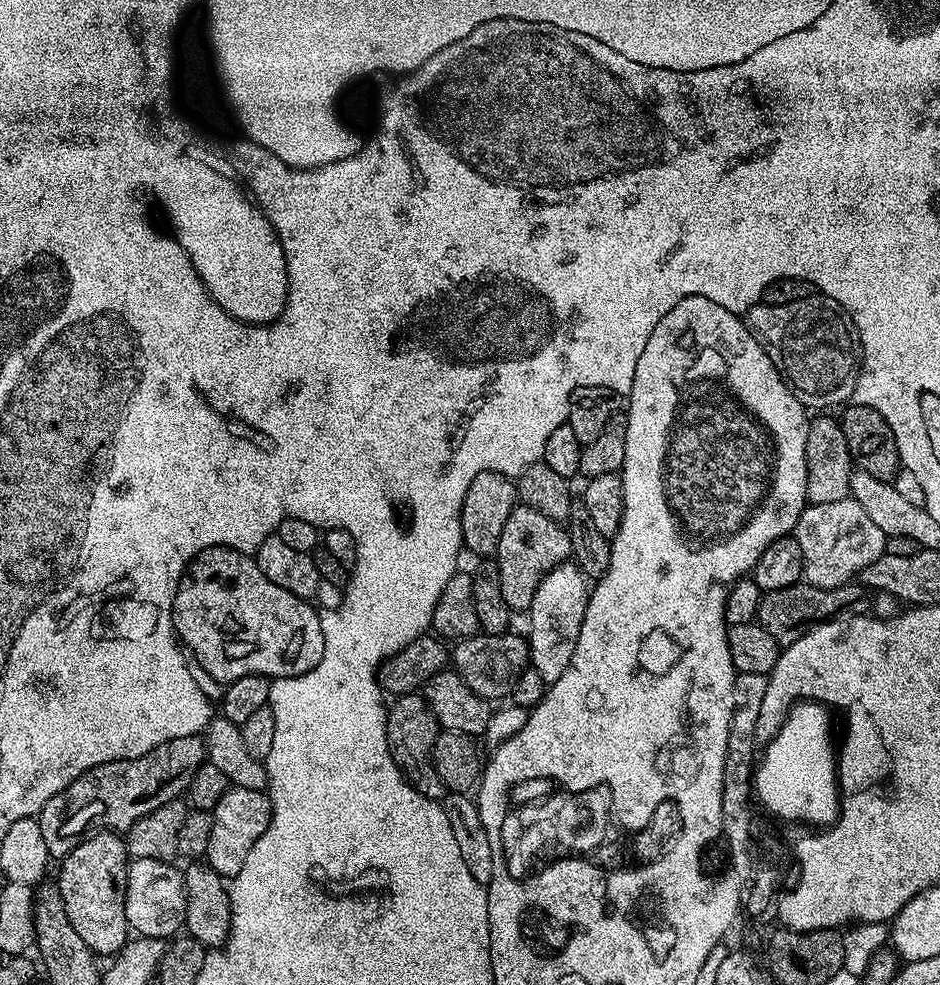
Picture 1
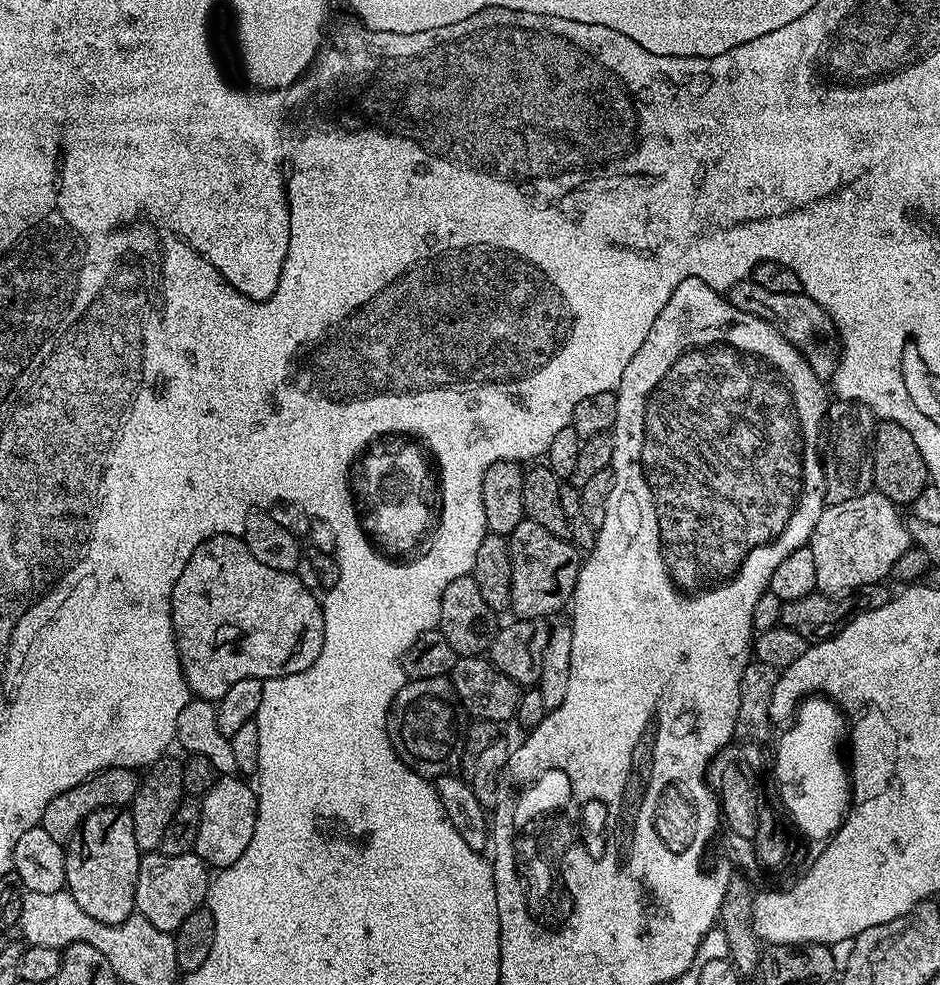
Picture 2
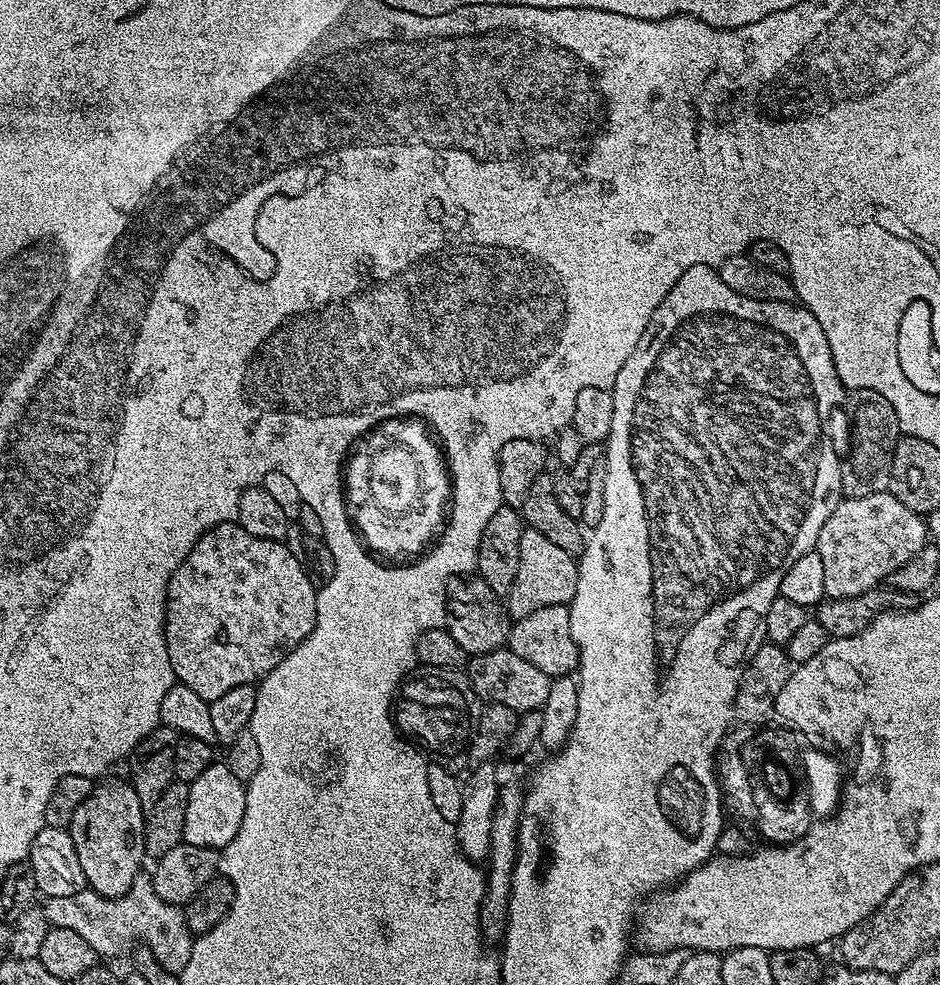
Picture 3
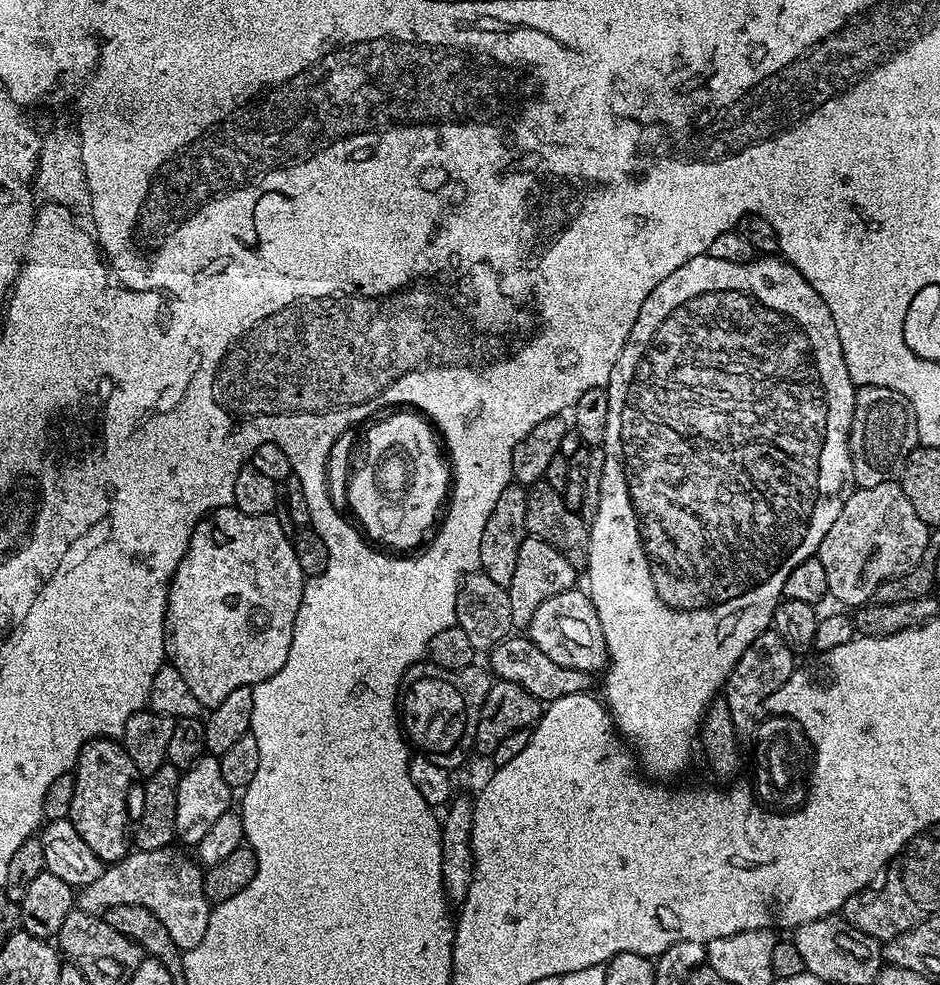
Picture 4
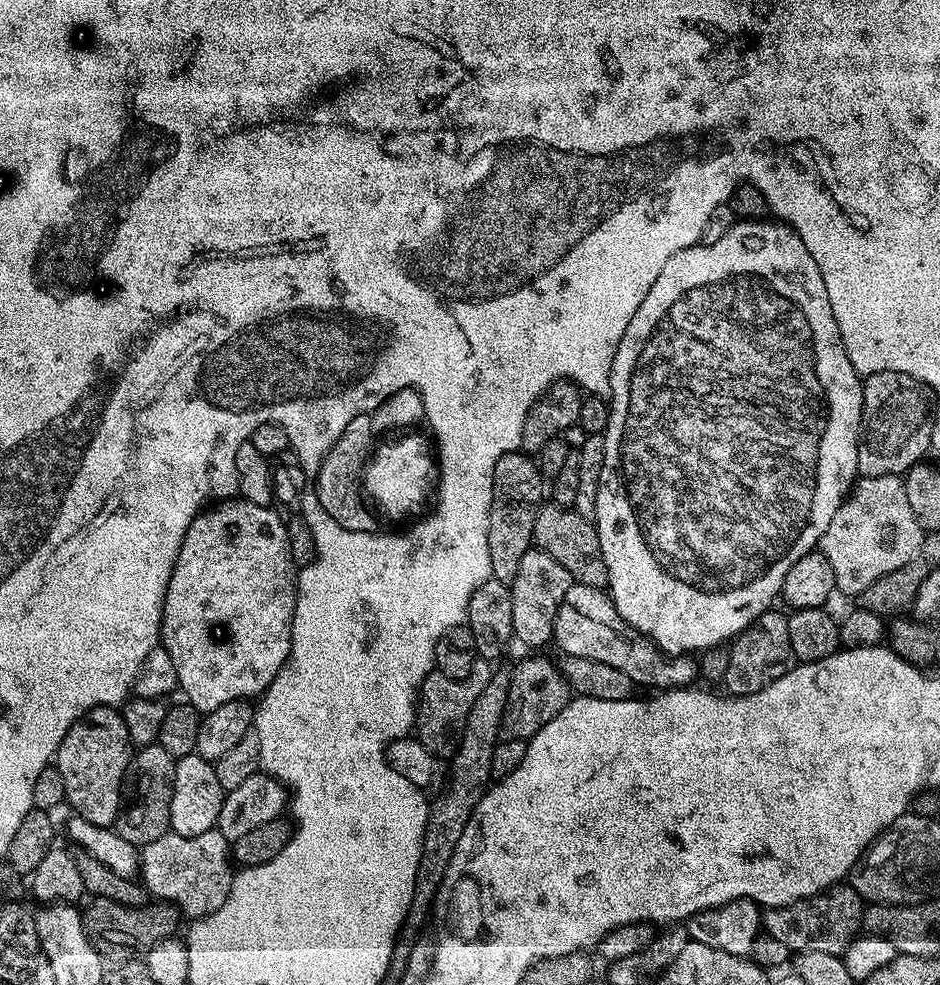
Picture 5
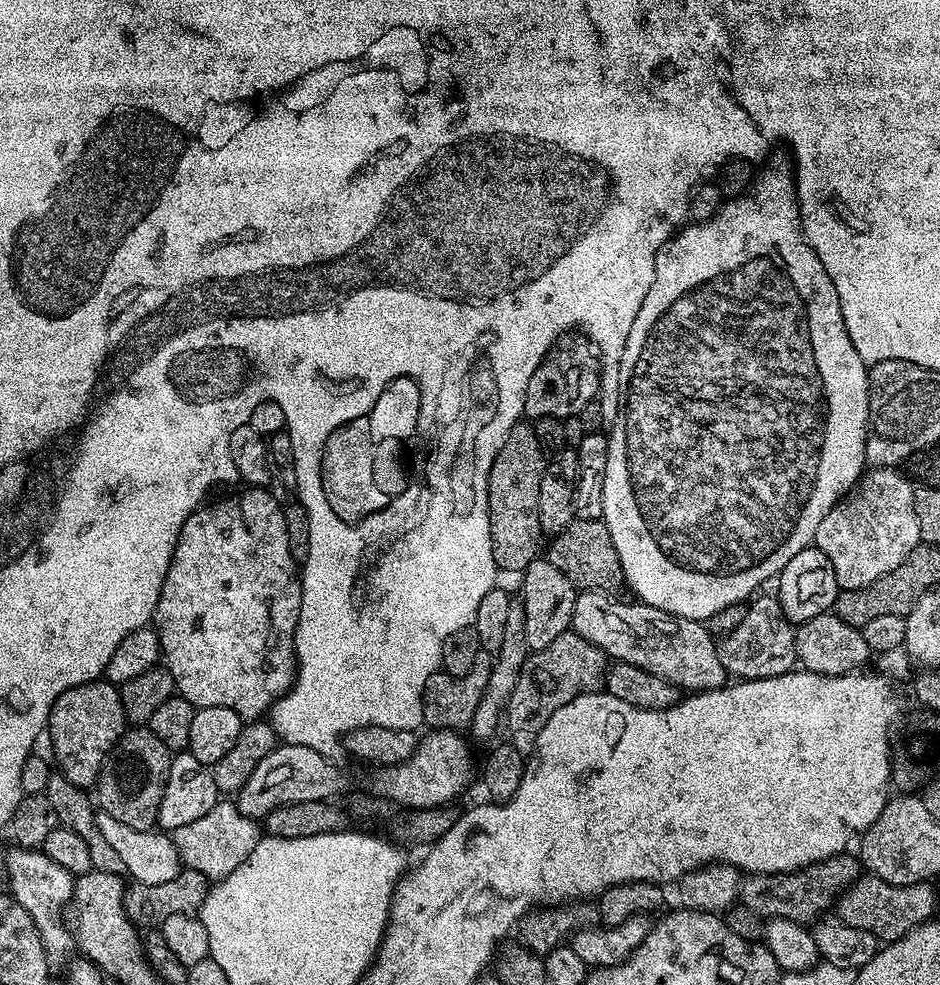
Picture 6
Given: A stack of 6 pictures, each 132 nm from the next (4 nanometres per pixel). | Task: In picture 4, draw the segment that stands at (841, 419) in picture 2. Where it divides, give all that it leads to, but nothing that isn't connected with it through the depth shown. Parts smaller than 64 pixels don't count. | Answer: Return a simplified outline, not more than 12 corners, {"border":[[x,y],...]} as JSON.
{"border":[[860,386],[848,435],[856,488],[892,480],[920,444],[907,398]]}

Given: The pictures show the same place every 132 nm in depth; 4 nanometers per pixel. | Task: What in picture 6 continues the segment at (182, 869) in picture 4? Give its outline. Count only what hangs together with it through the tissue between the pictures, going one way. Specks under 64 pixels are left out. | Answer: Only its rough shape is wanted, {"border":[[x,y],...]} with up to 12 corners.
{"border":[[217,802],[171,833],[184,868],[225,880],[262,828]]}

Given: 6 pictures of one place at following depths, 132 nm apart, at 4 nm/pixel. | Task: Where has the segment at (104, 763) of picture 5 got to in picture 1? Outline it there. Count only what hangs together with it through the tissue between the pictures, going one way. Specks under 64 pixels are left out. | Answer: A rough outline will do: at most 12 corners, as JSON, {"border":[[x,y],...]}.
{"border":[[85,835],[59,861],[70,926],[97,957],[130,939],[128,845]]}

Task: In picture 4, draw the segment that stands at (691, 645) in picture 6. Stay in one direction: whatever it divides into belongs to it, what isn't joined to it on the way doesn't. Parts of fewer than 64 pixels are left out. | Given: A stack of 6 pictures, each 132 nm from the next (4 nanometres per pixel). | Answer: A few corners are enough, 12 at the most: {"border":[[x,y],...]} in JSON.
{"border":[[573,586],[534,610],[542,654],[596,674],[608,663],[602,622]]}

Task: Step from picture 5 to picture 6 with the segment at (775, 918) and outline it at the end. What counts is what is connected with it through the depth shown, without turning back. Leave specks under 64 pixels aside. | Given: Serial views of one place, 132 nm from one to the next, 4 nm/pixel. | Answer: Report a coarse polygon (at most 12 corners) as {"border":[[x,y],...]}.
{"border":[[855,855],[745,875],[739,903],[807,925],[860,879]]}

